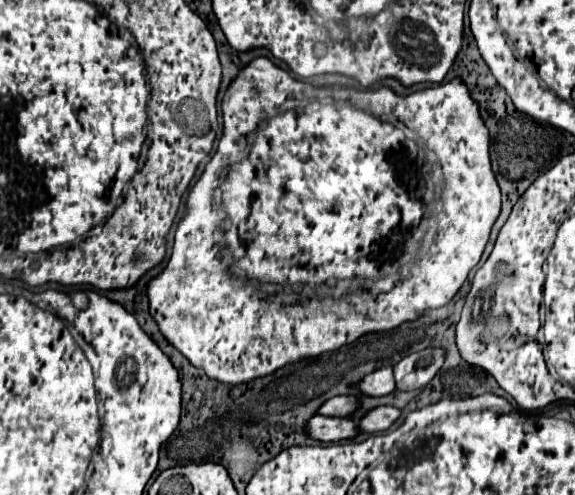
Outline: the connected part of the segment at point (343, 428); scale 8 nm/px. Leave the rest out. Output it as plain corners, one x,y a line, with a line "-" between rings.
322,415
310,417
304,431
310,439
322,441
322,443
338,443
338,441
352,439
358,435
356,423
342,419
342,417
332,419
332,417
322,417

